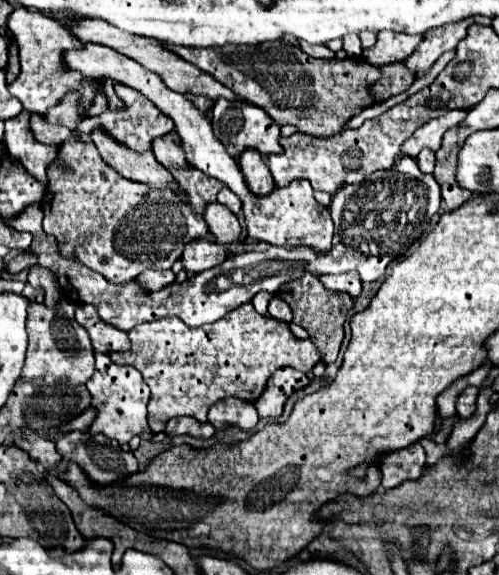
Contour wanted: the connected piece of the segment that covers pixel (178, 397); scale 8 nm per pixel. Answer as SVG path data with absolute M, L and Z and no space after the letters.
M242 303L224 315L224 319L204 327L192 329L176 317L166 317L136 325L128 337L132 347L108 357L118 365L132 365L142 373L152 391L148 403L148 425L152 433L164 431L166 421L172 417L194 417L206 423L212 403L226 397L254 403L278 367L294 367L310 373L320 359L310 339L296 339L286 323L256 313L252 303Z

